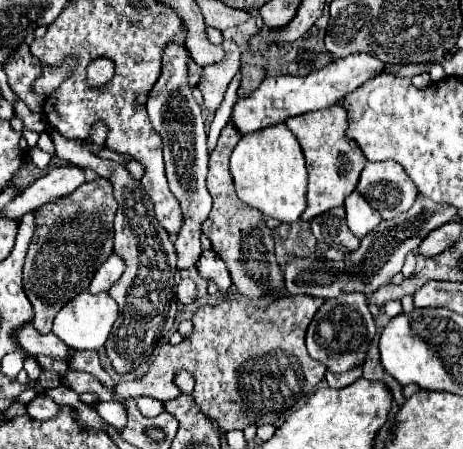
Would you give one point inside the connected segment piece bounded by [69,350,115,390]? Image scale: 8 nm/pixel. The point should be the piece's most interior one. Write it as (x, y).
(88, 361)

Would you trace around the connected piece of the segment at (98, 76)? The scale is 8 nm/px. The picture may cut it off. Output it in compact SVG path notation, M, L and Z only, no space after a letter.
M98 57L94 59L94 63L88 65L86 69L86 83L90 87L98 87L104 85L106 81L110 81L114 77L114 63L108 57Z

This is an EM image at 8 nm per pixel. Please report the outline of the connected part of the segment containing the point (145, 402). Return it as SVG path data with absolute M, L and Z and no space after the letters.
M136 397L138 409L144 417L156 417L164 411L164 403L160 399L152 399L152 397Z

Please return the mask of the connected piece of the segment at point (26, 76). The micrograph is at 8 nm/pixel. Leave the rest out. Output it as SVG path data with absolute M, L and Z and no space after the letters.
M26 43L22 47L18 47L18 51L14 53L14 59L10 59L10 63L6 63L4 71L8 75L8 83L10 83L12 91L30 107L30 111L42 113L44 101L32 89L32 83L42 75L42 65L30 53L30 47Z

